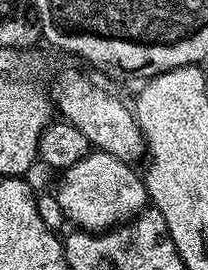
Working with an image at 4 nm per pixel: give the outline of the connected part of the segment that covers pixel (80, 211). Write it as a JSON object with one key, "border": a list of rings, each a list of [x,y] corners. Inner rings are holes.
{"border":[[[91,151],[79,163],[64,170],[62,186],[57,189],[56,196],[66,220],[70,224],[75,223],[74,226],[84,232],[104,232],[106,229],[114,228],[136,217],[141,210],[146,208],[149,200],[144,178],[132,169],[134,168],[128,162],[115,159],[113,155]]]}

